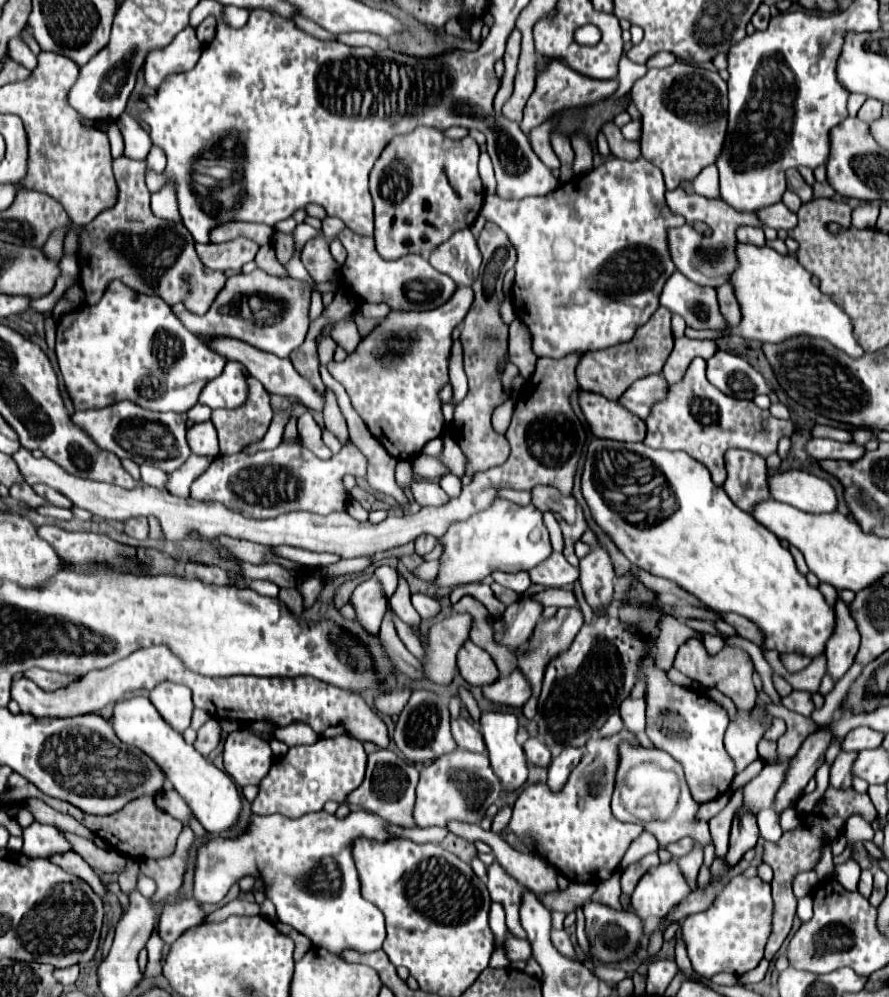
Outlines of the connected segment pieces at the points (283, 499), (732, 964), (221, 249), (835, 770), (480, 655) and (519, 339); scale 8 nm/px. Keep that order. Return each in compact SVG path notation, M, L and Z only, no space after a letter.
M297 438L293 444L281 442L279 448L253 456L217 456L211 466L193 482L191 496L197 500L219 502L229 510L255 520L267 520L291 510L331 514L333 510L347 508L349 494L341 482L345 474L367 476L367 460L353 444L343 446L341 452L329 460L319 460L315 454L303 448L301 440Z
M733 876L723 890L715 896L705 912L685 918L681 926L681 938L687 948L687 956L699 976L711 978L717 972L745 974L753 970L763 958L765 944L771 934L773 898L771 886L763 880Z
M241 236L241 238L233 238L229 242L223 244L195 244L195 250L201 258L201 262L211 268L211 270L233 270L239 272L243 264L251 262L259 250L259 246Z
M841 752L833 766L831 766L831 786L837 786L837 788L849 788L851 786L851 768L853 768L853 762L857 758L857 752Z
M467 640L465 646L459 650L457 666L459 666L459 674L471 686L487 686L499 678L499 670L493 658L485 650L477 648L471 640Z
M513 320L509 326L509 358L525 380L535 372L537 356L531 352L529 332L521 320Z

